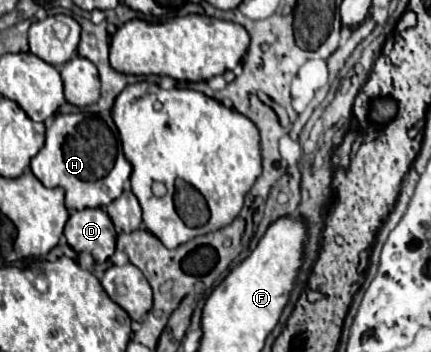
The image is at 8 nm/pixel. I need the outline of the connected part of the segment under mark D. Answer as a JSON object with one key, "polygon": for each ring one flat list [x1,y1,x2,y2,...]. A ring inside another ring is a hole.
{"polygon":[[102,208,72,212,64,227,64,236,76,252,90,252,96,262,105,262,114,254,116,230]]}

